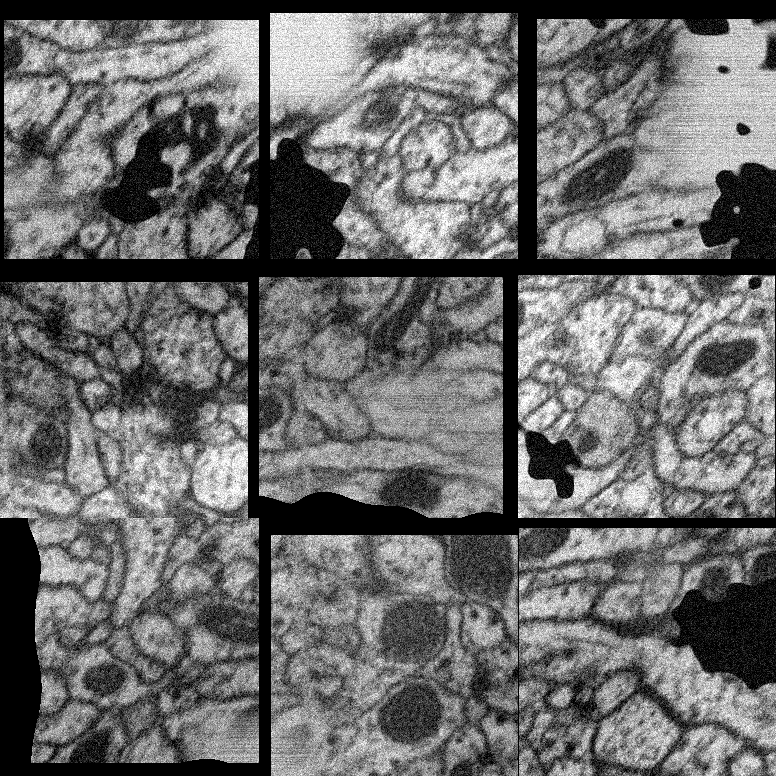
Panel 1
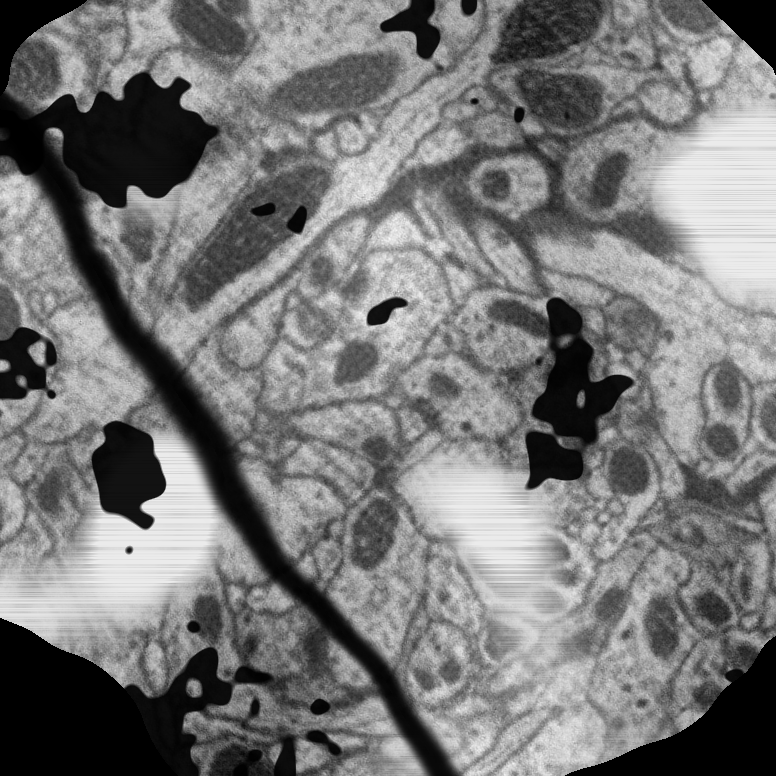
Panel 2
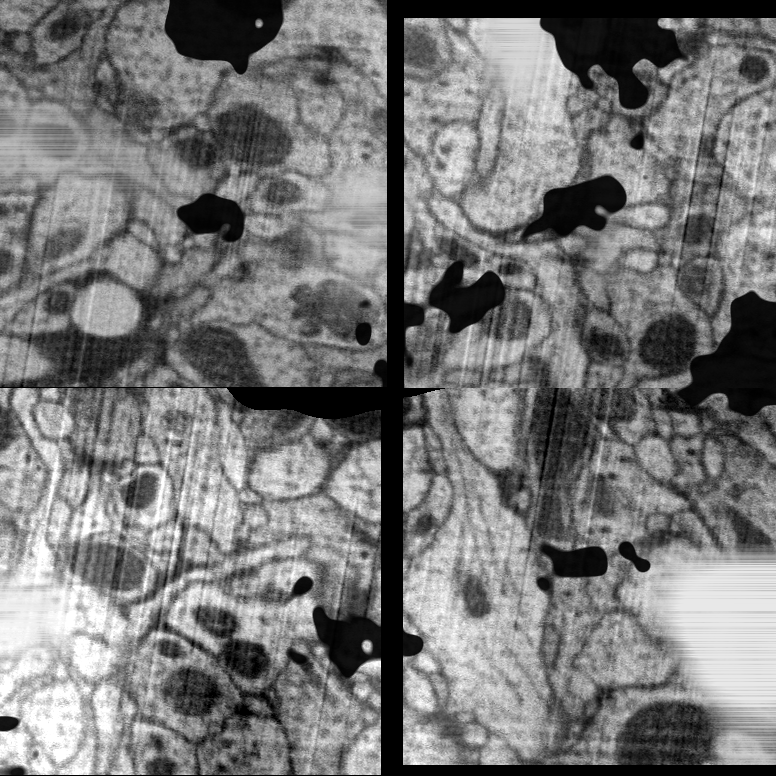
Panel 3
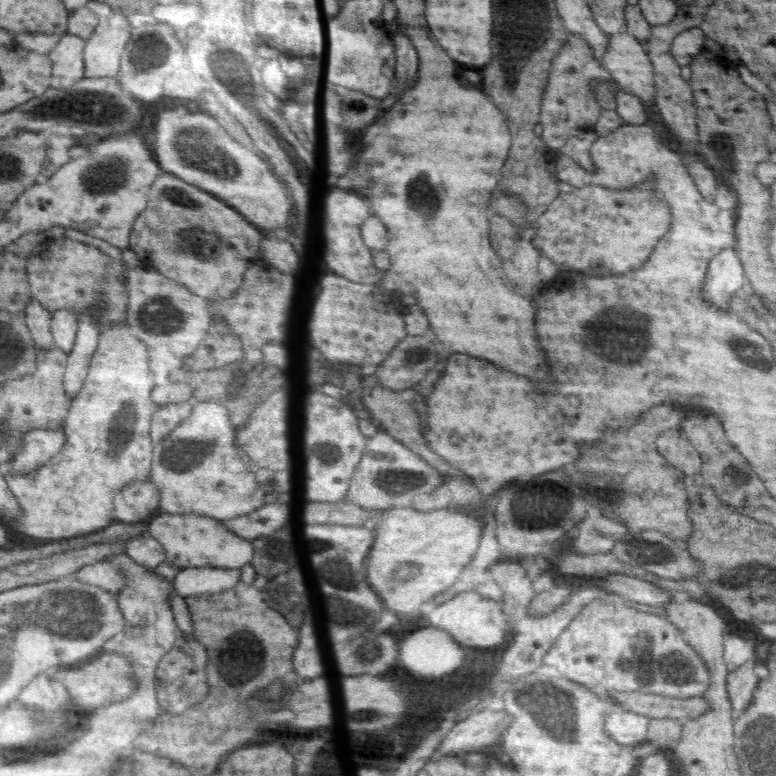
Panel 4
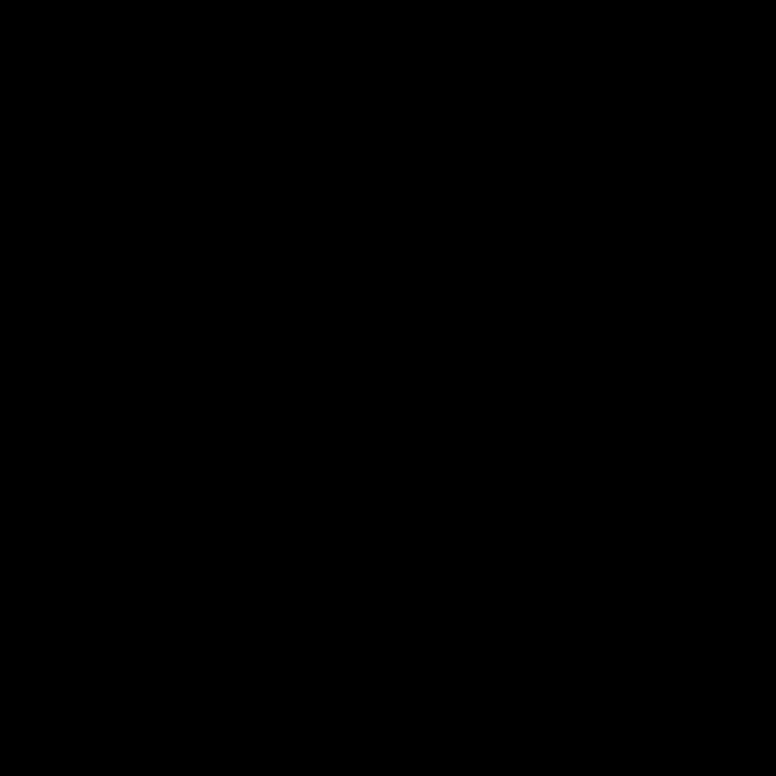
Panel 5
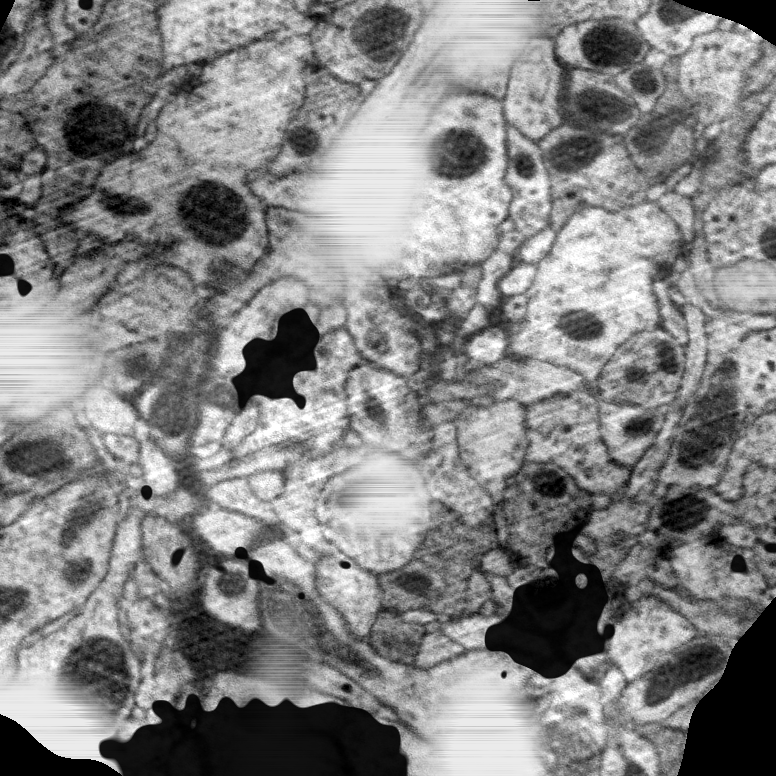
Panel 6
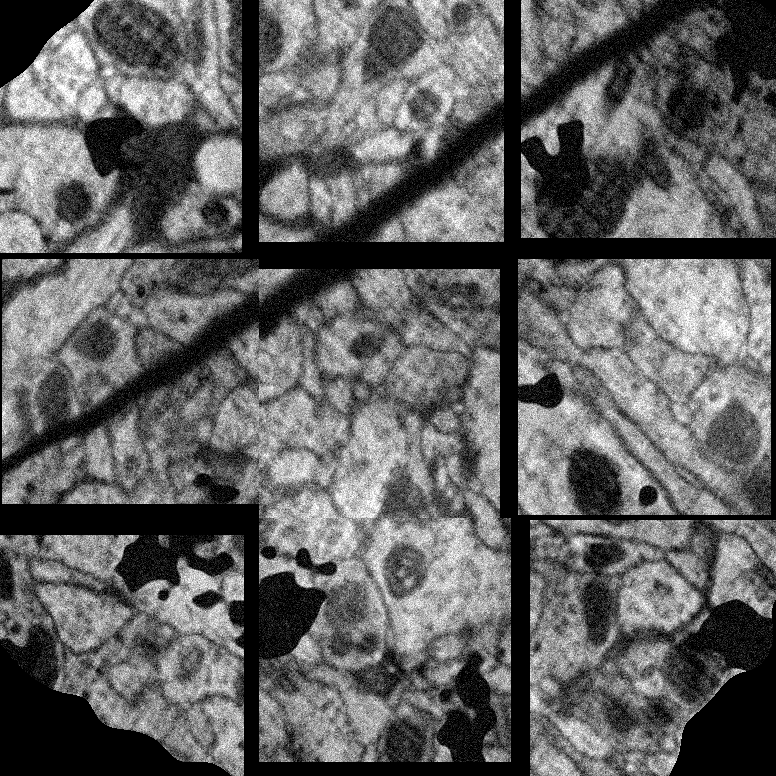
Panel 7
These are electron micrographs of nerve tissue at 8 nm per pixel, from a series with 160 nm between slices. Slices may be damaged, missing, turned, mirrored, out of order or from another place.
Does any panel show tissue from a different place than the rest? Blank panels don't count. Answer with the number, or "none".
1

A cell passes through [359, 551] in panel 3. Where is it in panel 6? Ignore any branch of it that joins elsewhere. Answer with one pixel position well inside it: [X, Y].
[585, 168]

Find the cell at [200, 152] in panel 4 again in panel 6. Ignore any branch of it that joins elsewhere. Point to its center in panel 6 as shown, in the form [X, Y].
[609, 257]

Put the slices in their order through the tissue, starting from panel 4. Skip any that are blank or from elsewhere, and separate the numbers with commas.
4, 3, 7, 6, 2

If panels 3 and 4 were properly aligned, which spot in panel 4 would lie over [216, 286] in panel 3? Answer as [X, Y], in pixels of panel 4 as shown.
[548, 639]

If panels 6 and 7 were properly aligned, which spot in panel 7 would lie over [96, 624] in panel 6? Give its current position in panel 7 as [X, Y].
[196, 59]

